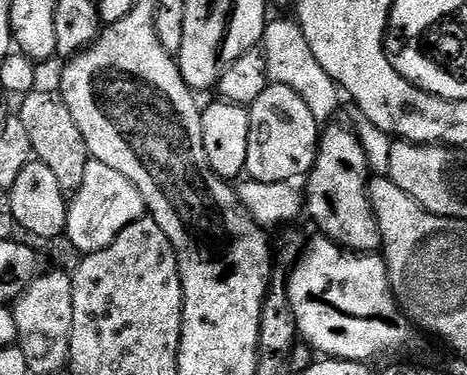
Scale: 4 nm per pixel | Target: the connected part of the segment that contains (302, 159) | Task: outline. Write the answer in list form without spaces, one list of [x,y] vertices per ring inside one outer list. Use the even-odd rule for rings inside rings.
[[[271,84],[259,95],[259,100],[255,100],[252,106],[248,107],[248,112],[251,120],[251,132],[247,136],[245,174],[252,181],[263,184],[296,183],[313,171],[319,145],[319,124],[315,120],[315,115],[311,113],[311,108],[307,108],[303,96],[299,96],[299,92],[295,92],[283,84]]]

